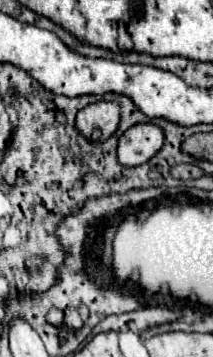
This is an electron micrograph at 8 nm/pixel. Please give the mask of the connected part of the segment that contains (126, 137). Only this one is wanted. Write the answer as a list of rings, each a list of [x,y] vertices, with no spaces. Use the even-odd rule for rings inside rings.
[[[138,123],[118,139],[118,161],[124,167],[136,167],[150,161],[164,145],[164,133],[154,123]]]

